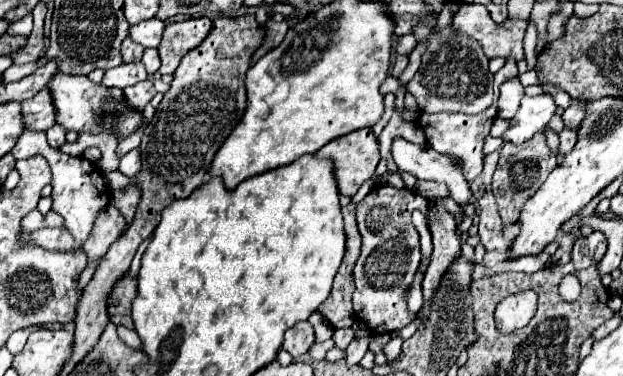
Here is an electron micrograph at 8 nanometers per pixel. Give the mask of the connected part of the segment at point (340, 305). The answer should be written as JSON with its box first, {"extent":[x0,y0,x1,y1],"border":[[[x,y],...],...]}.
{"extent":[319,202,361,328],"border":[[[349,202],[343,208],[343,218],[345,218],[345,232],[347,232],[347,252],[345,252],[345,258],[333,280],[333,290],[331,290],[329,298],[325,302],[321,302],[321,306],[319,306],[319,312],[325,316],[325,320],[333,328],[349,328],[355,320],[353,304],[351,304],[351,296],[355,290],[353,266],[359,258],[361,238],[359,238],[359,230],[357,230],[357,222],[355,222],[355,204],[353,202]]]}

